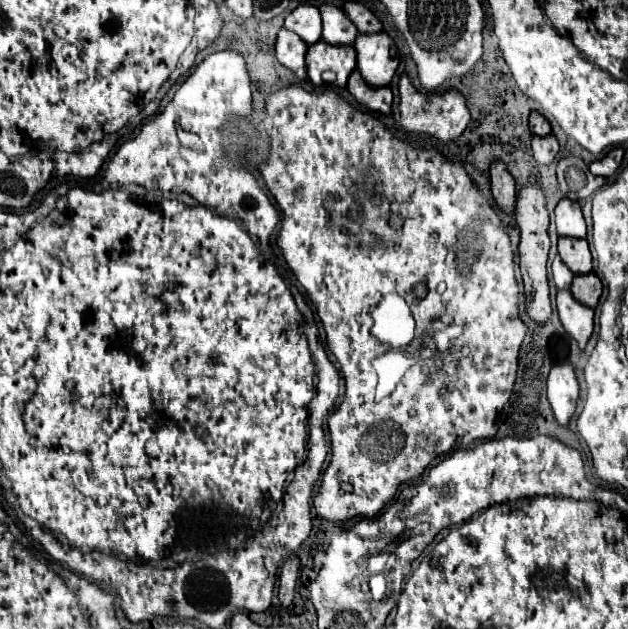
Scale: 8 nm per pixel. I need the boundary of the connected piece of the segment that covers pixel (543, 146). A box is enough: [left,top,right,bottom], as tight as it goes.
[532,136,558,166]

